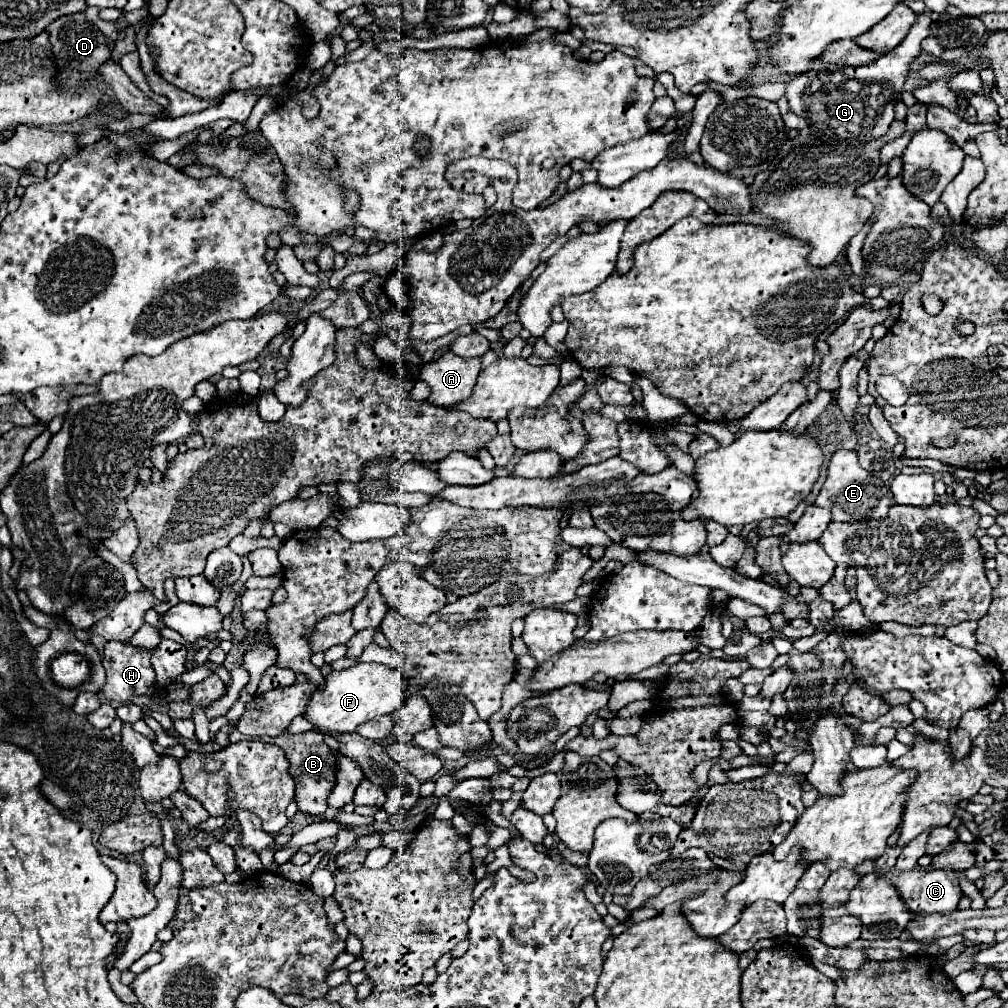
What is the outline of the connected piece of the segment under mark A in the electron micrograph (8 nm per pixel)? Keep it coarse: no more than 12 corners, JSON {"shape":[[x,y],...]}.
{"shape":[[453,352],[421,368],[429,402],[455,408],[471,396],[479,358]]}

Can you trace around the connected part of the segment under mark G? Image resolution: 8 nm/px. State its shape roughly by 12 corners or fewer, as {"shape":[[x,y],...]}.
{"shape":[[931,16],[869,66],[821,64],[785,96],[817,138],[889,130]]}

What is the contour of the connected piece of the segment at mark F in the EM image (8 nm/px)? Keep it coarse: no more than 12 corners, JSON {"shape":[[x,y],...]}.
{"shape":[[383,664],[333,672],[303,718],[351,734],[405,702],[405,678]]}

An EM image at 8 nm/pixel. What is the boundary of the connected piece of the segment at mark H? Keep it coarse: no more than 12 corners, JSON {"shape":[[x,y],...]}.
{"shape":[[107,642],[107,702],[129,704],[155,686],[151,656]]}

